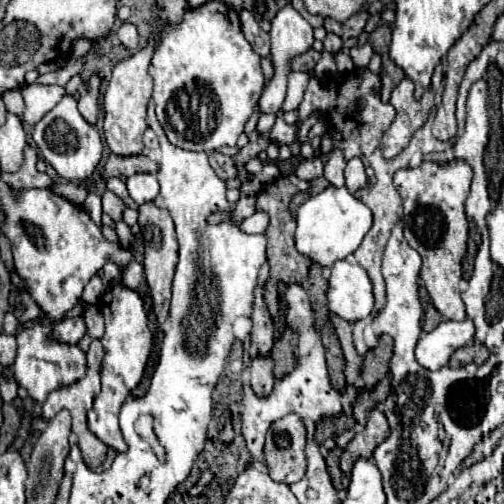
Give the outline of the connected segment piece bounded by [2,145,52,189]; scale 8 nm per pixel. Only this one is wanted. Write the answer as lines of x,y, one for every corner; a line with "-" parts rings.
26,147
26,155
24,155
24,163
16,173
2,173
2,179
10,185
26,185
26,189
32,187
50,187
52,179
48,173
40,173
36,169
38,163
38,149
36,147

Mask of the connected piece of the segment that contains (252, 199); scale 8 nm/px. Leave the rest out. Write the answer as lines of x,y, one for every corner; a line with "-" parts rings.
248,195
248,197
242,197
238,203
236,203
236,215
238,219
246,219
248,215
252,215
256,211
256,195

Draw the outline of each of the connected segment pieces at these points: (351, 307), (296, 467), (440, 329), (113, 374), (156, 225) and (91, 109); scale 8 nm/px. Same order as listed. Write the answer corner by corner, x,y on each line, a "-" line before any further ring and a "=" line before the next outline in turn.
346,259
336,261
332,265
330,287
326,295
328,309
346,319
348,323
368,317
374,307
372,283
366,271
360,265
350,263
=
288,415
272,423
266,445
264,457
270,471
270,477
278,483
292,485
300,481
306,473
306,427
298,415
=
472,319
464,321
442,321
434,331
426,333
416,345
416,361
430,369
438,371
448,365
450,355
474,339
474,323
=
114,285
98,299
98,309
106,321
106,333
102,337
104,359
102,359
102,391
94,399
94,407
88,411
88,427
98,439
116,451
126,451
126,441
118,427
118,413
124,399
140,383
144,367
152,349
152,332
148,329
148,317
142,305
142,299
136,291
126,289
124,285
=
150,201
138,207
138,225
142,227
144,233
144,273
154,301
154,313
158,317
158,323
164,323
170,307
170,287
172,287
174,267
178,263
178,241
174,233
174,223
166,209
160,209
=
94,75
90,79
90,89
82,89
82,97
78,101
78,109
88,123
96,123
96,117
98,117
98,105
96,105
98,85
100,85
100,79

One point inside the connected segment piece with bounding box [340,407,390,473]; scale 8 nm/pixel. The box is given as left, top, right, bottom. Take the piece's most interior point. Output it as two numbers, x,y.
376,429

